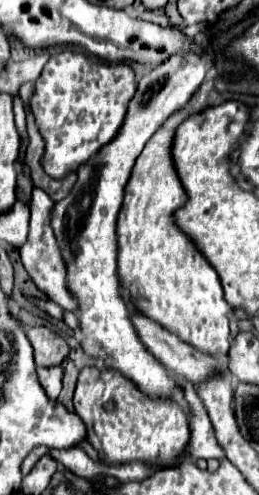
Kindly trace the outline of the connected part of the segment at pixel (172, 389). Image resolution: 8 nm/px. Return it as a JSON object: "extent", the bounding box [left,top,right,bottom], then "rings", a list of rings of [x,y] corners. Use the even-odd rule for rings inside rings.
{"extent":[50,53,212,401],"rings":[[[194,53],[176,55],[176,57],[164,61],[162,65],[154,67],[148,75],[140,77],[136,81],[136,93],[134,93],[134,99],[130,99],[130,103],[128,103],[128,113],[126,113],[122,127],[118,129],[118,135],[106,147],[100,147],[86,163],[82,163],[82,167],[78,167],[78,171],[76,171],[78,177],[76,177],[74,187],[70,189],[66,199],[54,203],[54,211],[50,213],[50,227],[54,227],[54,235],[58,239],[58,249],[66,263],[66,287],[78,303],[76,313],[78,313],[78,323],[80,323],[78,331],[80,331],[82,351],[92,359],[100,359],[106,369],[120,371],[150,399],[176,401],[182,397],[180,397],[178,383],[172,381],[166,367],[162,367],[162,363],[158,363],[158,359],[154,359],[154,355],[144,347],[144,343],[138,339],[138,333],[134,331],[134,325],[132,325],[130,313],[128,313],[128,305],[122,297],[118,275],[116,275],[116,231],[114,231],[114,227],[116,227],[116,217],[118,217],[118,211],[122,205],[124,187],[128,183],[130,171],[132,171],[138,155],[142,153],[146,141],[160,129],[160,125],[164,125],[164,121],[170,115],[174,115],[176,111],[182,111],[186,107],[190,97],[198,91],[210,65],[212,65],[210,53],[200,55],[200,57]]]}

